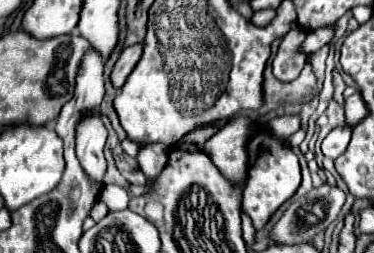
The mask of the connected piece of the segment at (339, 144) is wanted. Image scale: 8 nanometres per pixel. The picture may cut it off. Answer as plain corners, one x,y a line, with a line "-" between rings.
348,126
343,128
334,128
323,140
321,144
321,151
323,155
332,160
336,159
336,156
343,154
351,140
352,129

